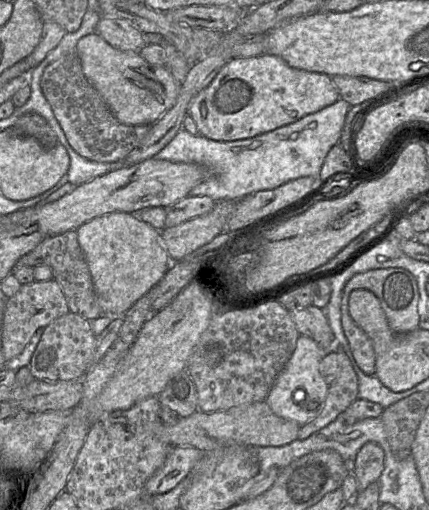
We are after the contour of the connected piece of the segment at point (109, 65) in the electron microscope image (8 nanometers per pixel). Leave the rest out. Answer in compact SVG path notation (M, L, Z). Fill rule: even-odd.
M97 33L79 39L75 52L86 79L120 123L152 125L175 105L181 84L165 66L151 65L139 53L115 49Z

